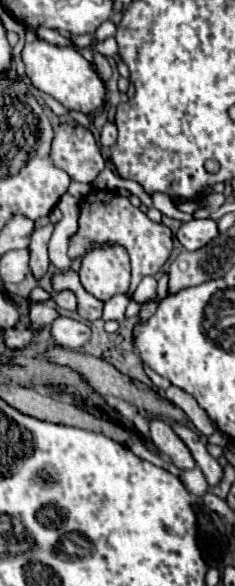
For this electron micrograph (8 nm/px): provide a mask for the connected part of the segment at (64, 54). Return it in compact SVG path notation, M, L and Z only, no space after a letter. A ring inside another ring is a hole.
M34 40L32 44L24 46L22 60L24 60L26 74L32 80L32 84L40 92L56 98L62 106L90 114L90 112L96 112L104 104L104 82L96 74L94 66L88 64L88 60L74 48L60 48L44 40Z

